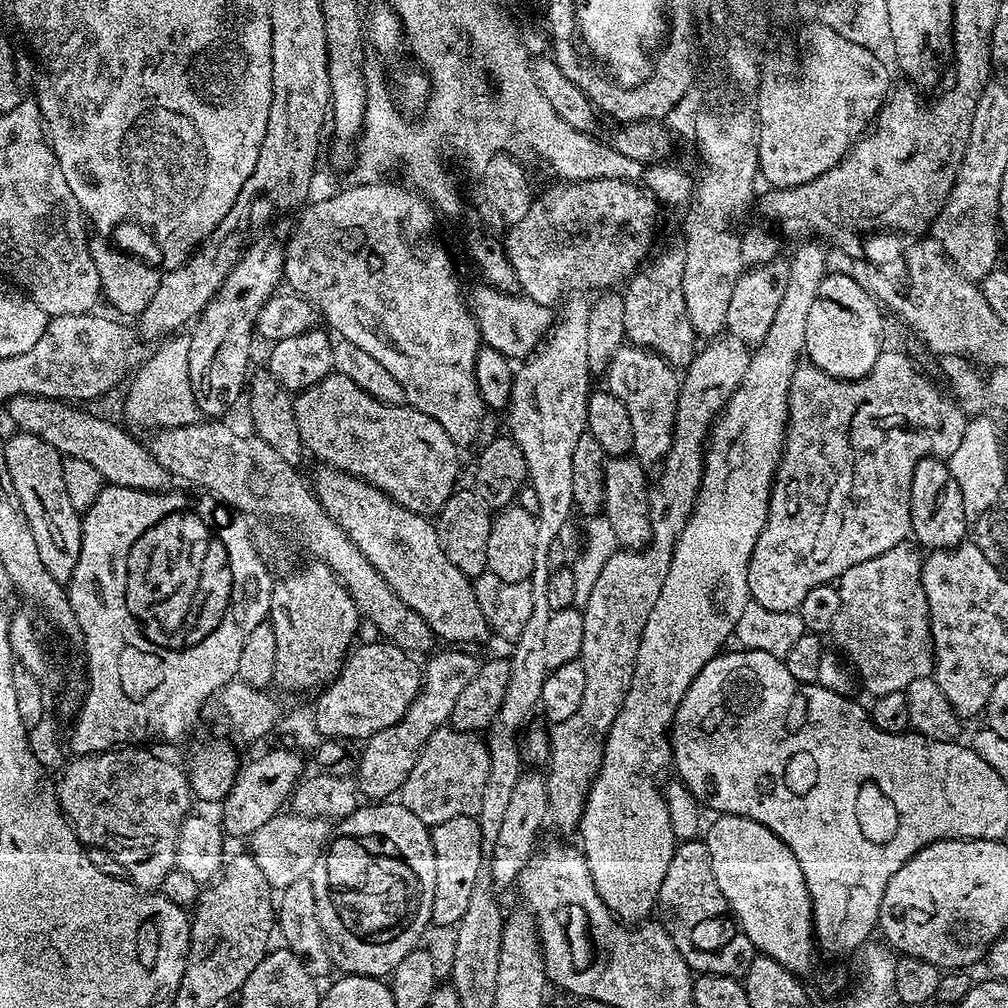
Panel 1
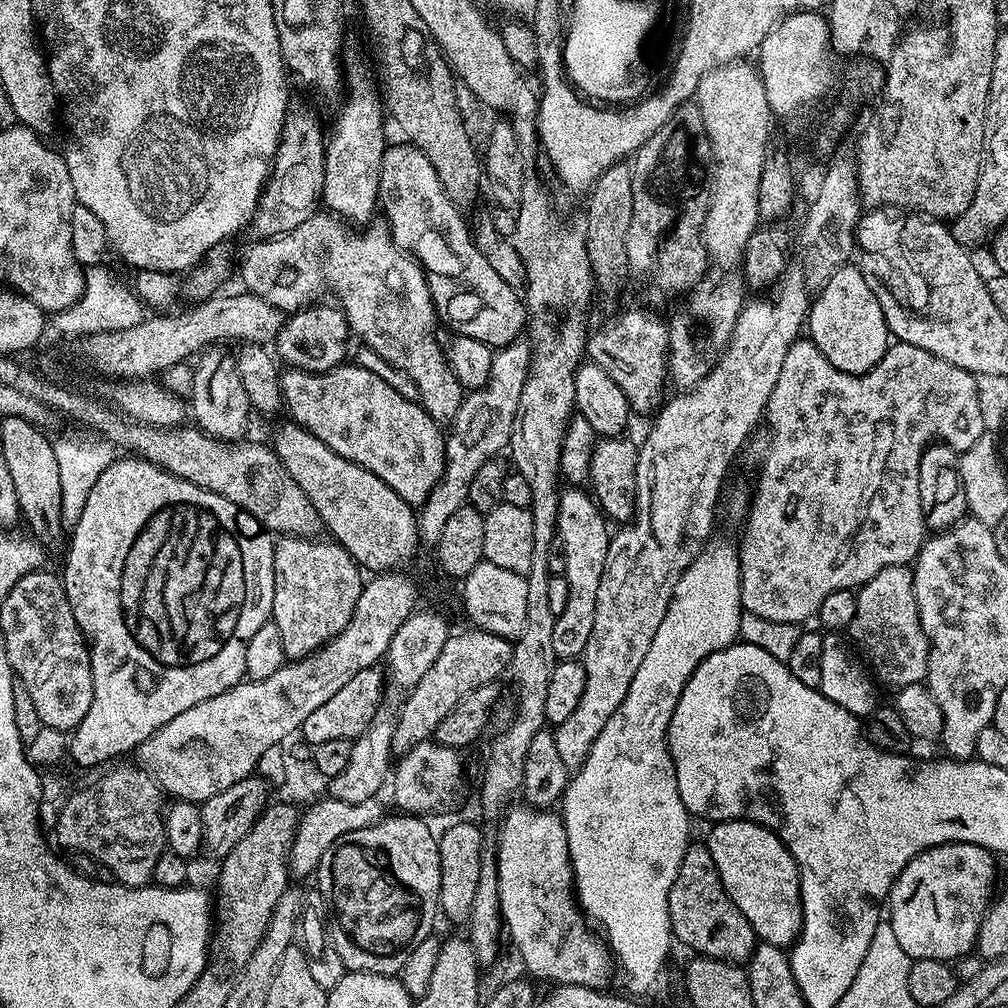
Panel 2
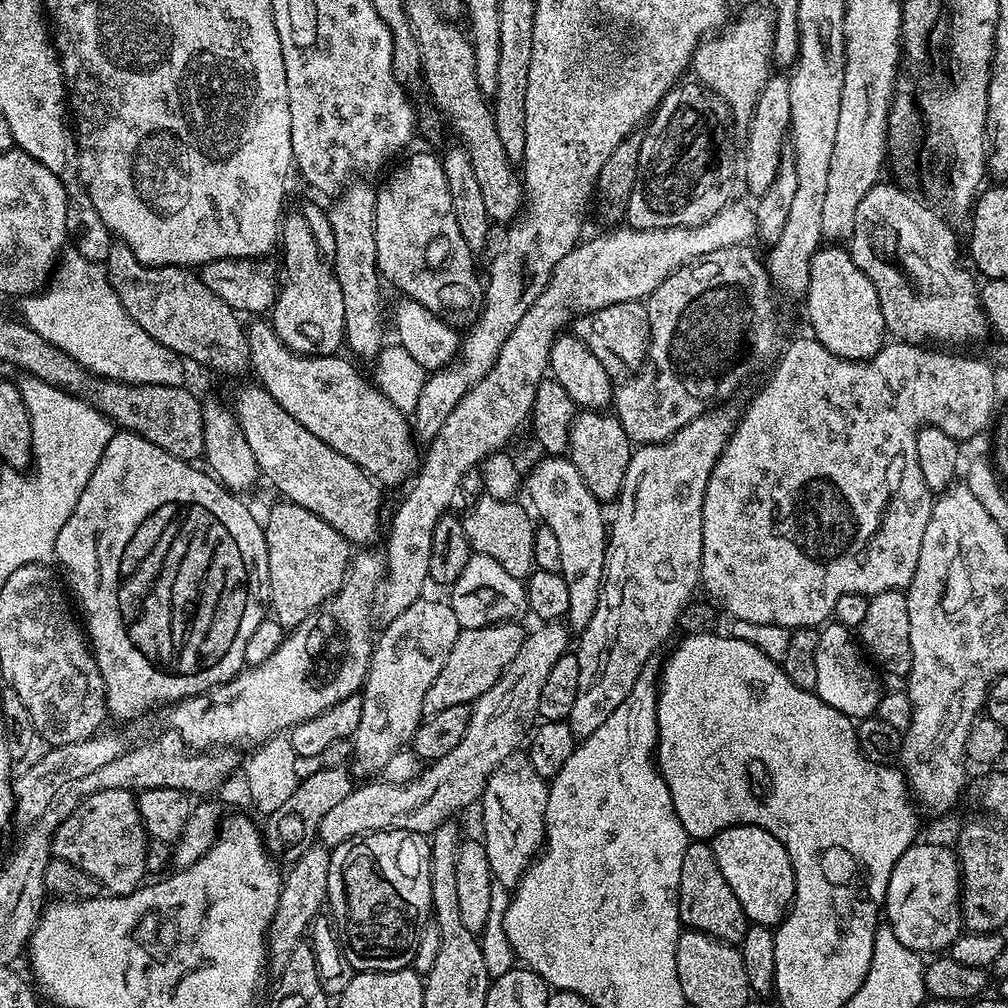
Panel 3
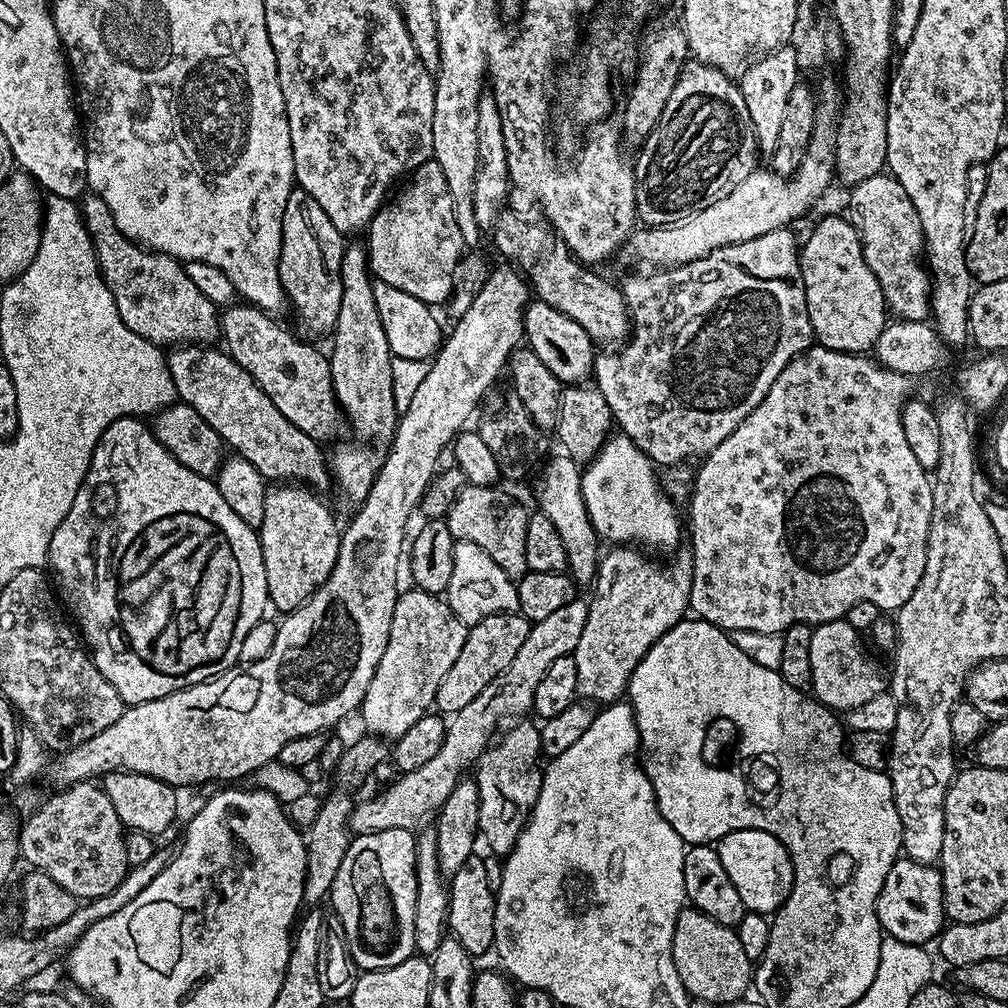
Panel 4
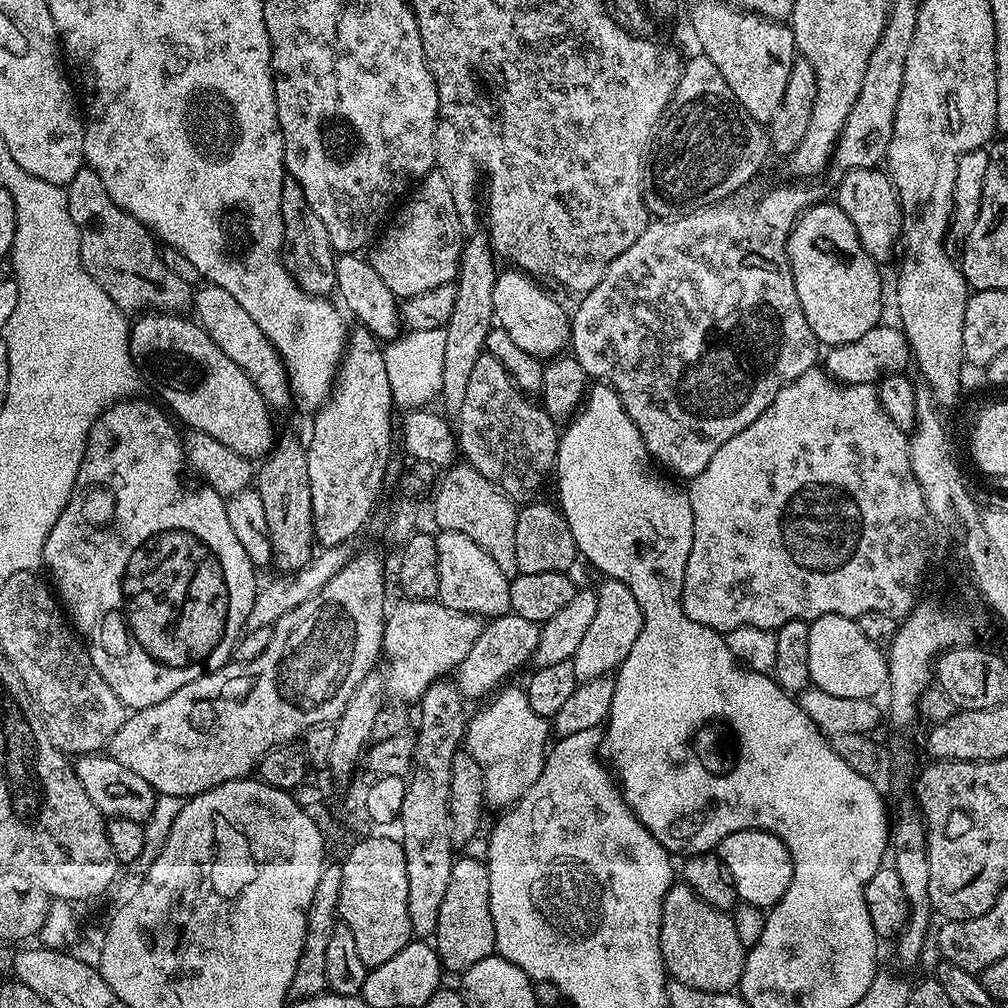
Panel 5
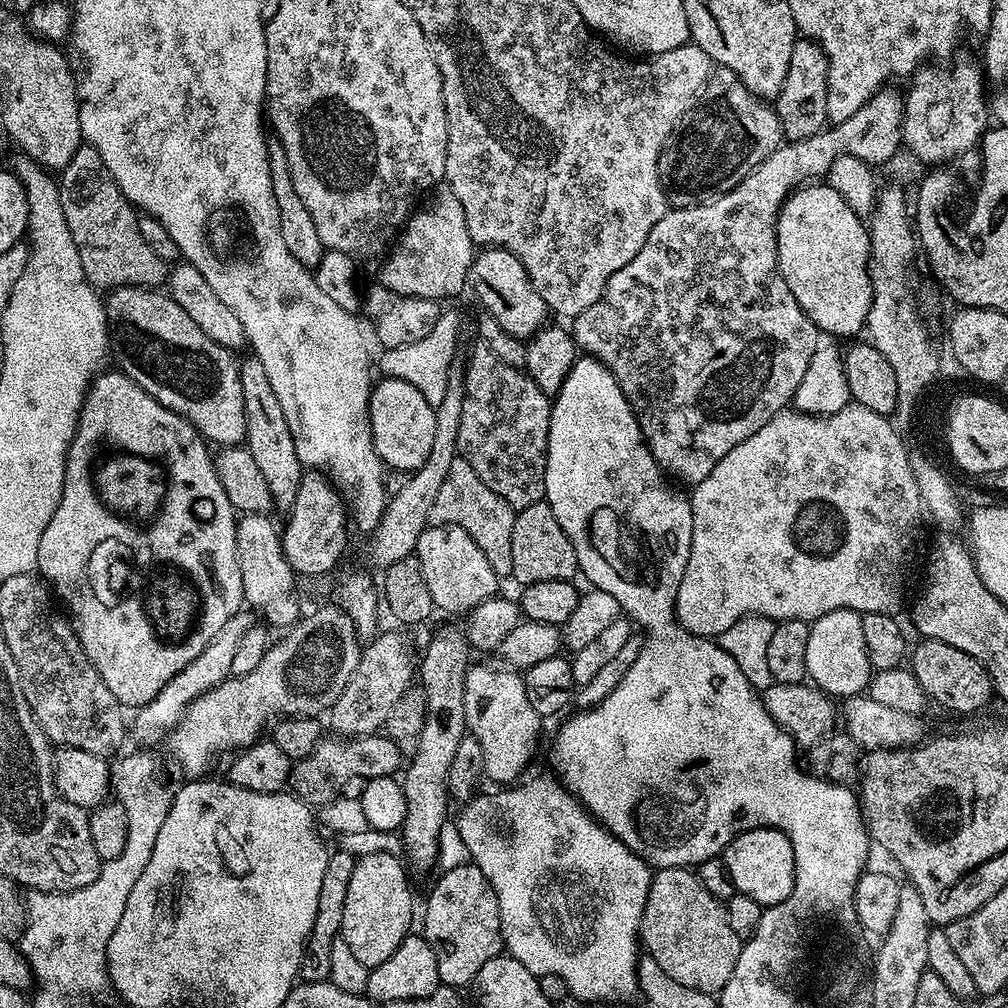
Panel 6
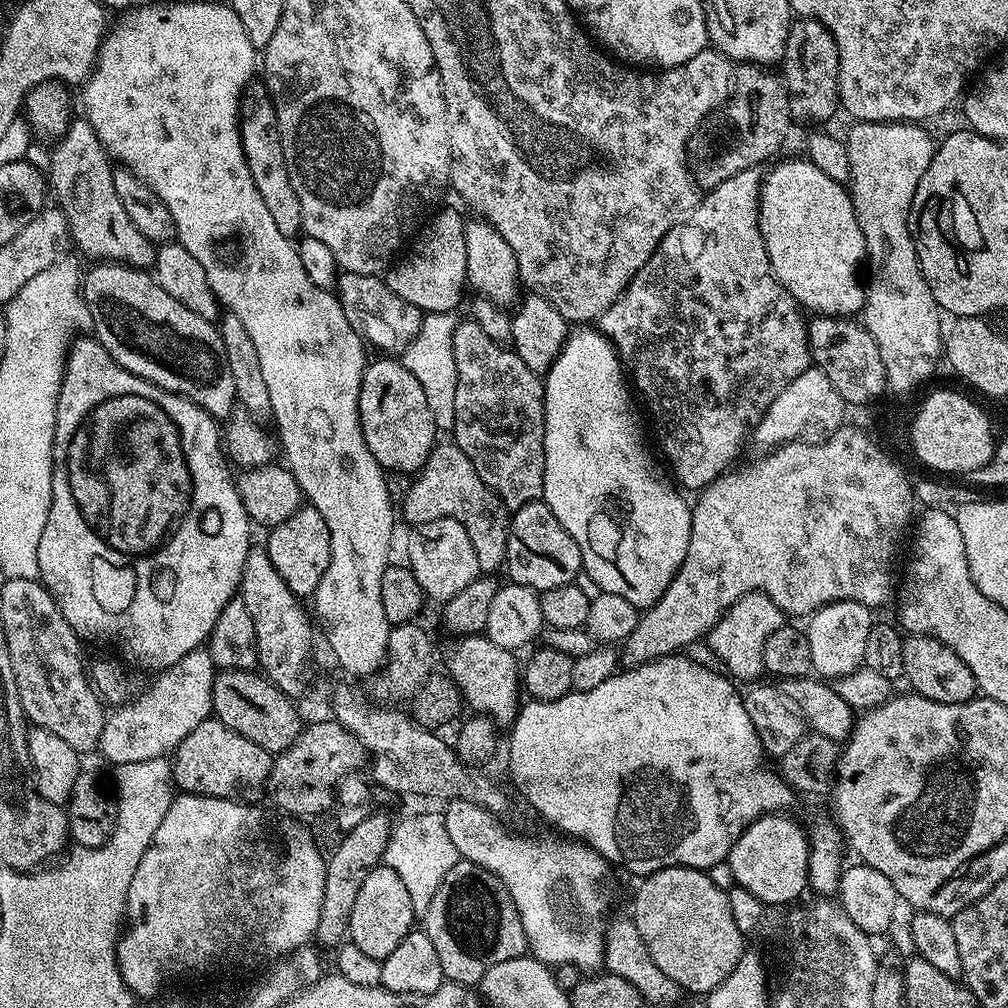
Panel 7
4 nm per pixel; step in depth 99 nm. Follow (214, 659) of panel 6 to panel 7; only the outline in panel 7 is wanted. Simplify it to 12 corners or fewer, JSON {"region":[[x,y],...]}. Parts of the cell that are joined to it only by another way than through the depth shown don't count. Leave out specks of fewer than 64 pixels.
{"region":[[204,646],[105,719],[119,766],[167,757],[211,717]]}

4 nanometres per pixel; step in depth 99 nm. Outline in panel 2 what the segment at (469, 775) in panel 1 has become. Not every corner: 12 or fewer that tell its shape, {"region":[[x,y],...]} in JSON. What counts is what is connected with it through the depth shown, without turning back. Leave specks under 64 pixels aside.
{"region":[[424,740],[395,763],[390,789],[403,813],[450,807],[461,753]]}

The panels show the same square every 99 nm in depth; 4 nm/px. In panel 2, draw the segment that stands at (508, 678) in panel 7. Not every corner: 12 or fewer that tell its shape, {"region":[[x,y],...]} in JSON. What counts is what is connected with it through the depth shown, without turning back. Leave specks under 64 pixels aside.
{"region":[[563,815],[498,827],[500,914],[527,975],[607,989]]}

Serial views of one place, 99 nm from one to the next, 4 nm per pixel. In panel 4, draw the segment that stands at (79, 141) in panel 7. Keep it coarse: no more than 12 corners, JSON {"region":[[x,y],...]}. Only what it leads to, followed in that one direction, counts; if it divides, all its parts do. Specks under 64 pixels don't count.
{"region":[[79,201],[122,322],[157,346],[221,339],[184,264]]}

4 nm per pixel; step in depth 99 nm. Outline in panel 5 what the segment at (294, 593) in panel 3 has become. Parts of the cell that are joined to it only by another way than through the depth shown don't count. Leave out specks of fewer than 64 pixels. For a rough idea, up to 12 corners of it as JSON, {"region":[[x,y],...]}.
{"region":[[288,432],[259,461],[254,490],[284,574],[314,558],[305,445]]}

